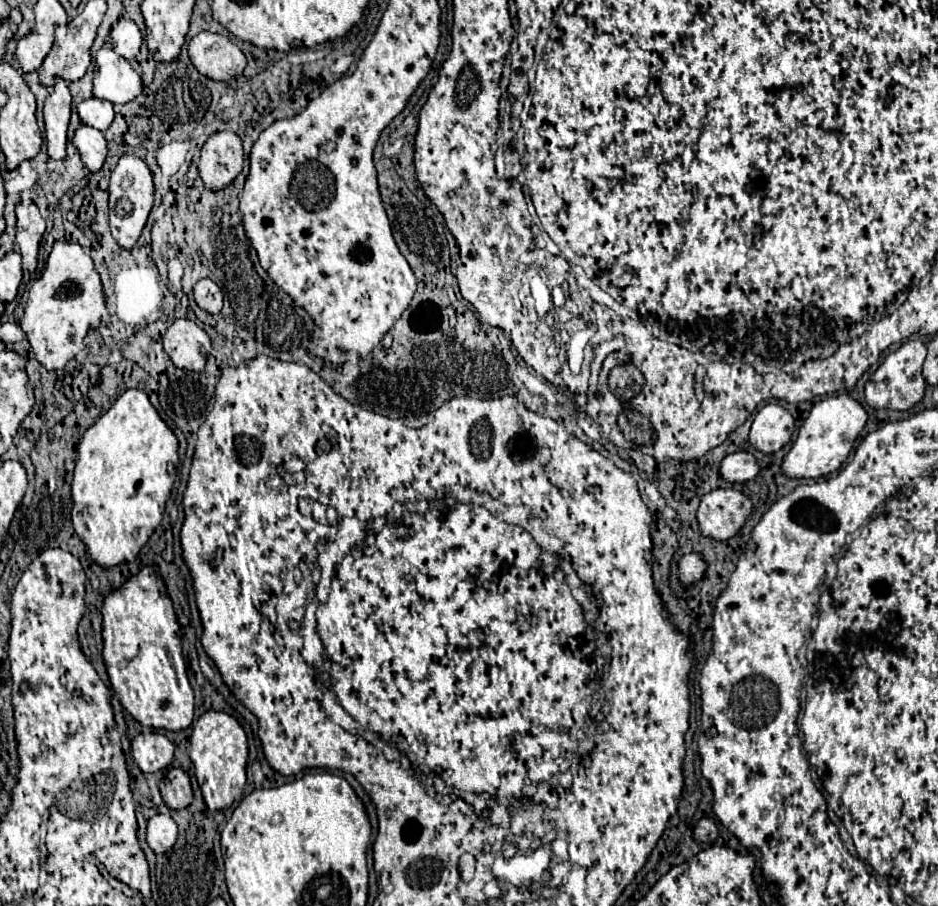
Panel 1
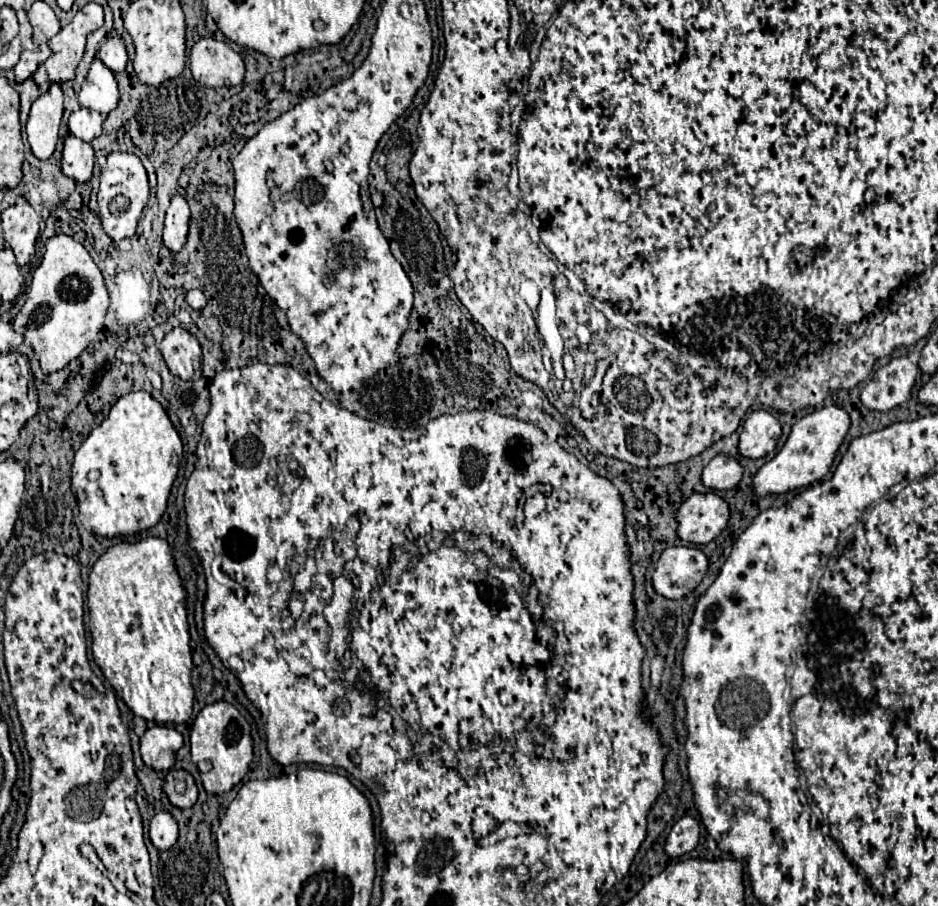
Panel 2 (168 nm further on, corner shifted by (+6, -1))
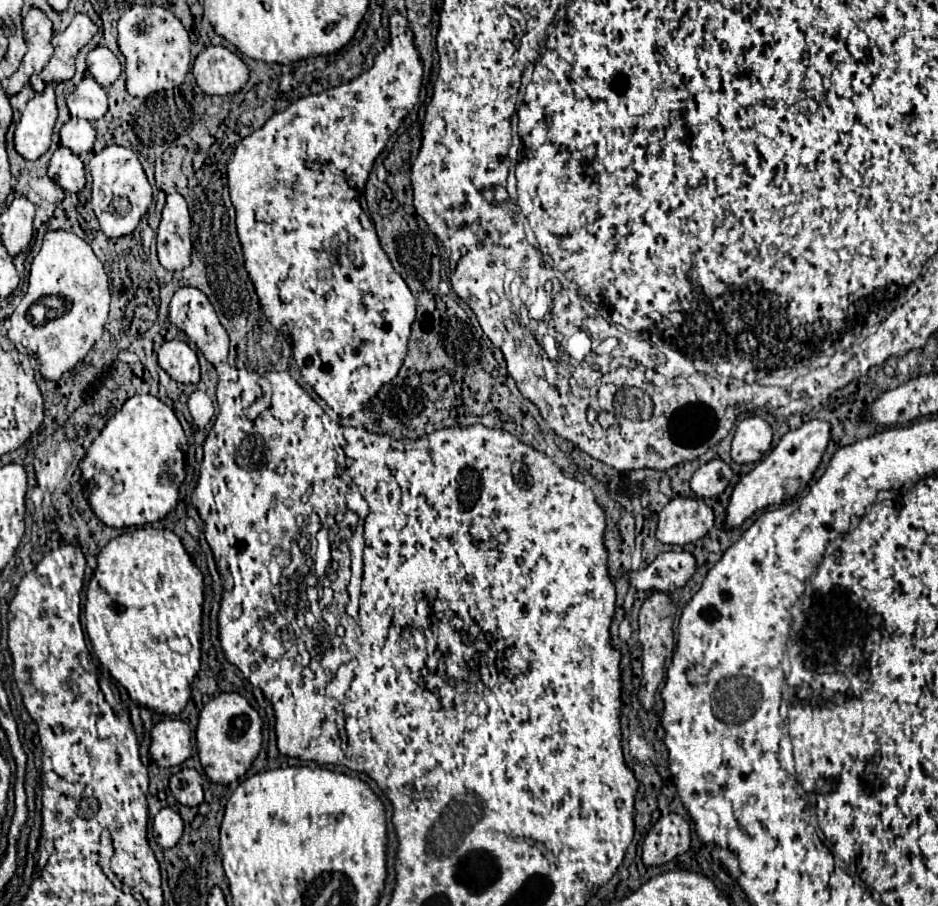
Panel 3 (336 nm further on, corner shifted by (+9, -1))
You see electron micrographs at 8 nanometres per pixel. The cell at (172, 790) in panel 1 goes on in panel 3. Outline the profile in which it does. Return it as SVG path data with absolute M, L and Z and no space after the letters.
M182 768L178 774L170 778L170 790L174 798L184 806L200 806L204 802L204 788L202 778L192 768Z

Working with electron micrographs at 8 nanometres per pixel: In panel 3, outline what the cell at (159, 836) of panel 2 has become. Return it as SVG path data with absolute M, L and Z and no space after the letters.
M162 808L154 818L154 838L162 848L172 848L184 830L180 814L172 808Z

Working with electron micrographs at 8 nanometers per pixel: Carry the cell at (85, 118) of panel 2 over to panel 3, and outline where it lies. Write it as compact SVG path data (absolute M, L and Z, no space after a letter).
M70 118L62 130L60 130L60 144L68 150L72 150L72 154L82 156L92 152L94 146L94 128L90 126L88 120L82 118Z

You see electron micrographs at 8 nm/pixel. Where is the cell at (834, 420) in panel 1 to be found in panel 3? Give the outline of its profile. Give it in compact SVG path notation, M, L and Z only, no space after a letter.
M810 420L798 430L790 430L788 434L782 436L778 446L768 454L766 460L762 460L758 466L754 466L746 476L740 478L740 482L734 486L734 492L730 496L728 508L726 508L726 520L724 520L724 530L734 530L744 524L754 512L764 510L768 506L776 506L784 502L784 480L796 478L800 480L802 486L810 482L814 476L822 454L826 452L830 440L830 424L822 420Z

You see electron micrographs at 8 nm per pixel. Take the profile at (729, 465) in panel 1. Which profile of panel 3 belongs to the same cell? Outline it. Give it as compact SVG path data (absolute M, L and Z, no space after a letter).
M716 458L716 460L710 460L710 462L702 464L694 472L694 476L690 480L690 488L698 498L708 500L708 498L720 496L726 490L730 478L732 478L730 466Z

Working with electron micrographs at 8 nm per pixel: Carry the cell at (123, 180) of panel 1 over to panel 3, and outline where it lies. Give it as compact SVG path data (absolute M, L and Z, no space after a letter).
M112 144L102 152L94 154L88 166L92 174L92 208L102 232L108 238L130 234L138 226L152 202L152 188L138 162L138 156L130 148Z

